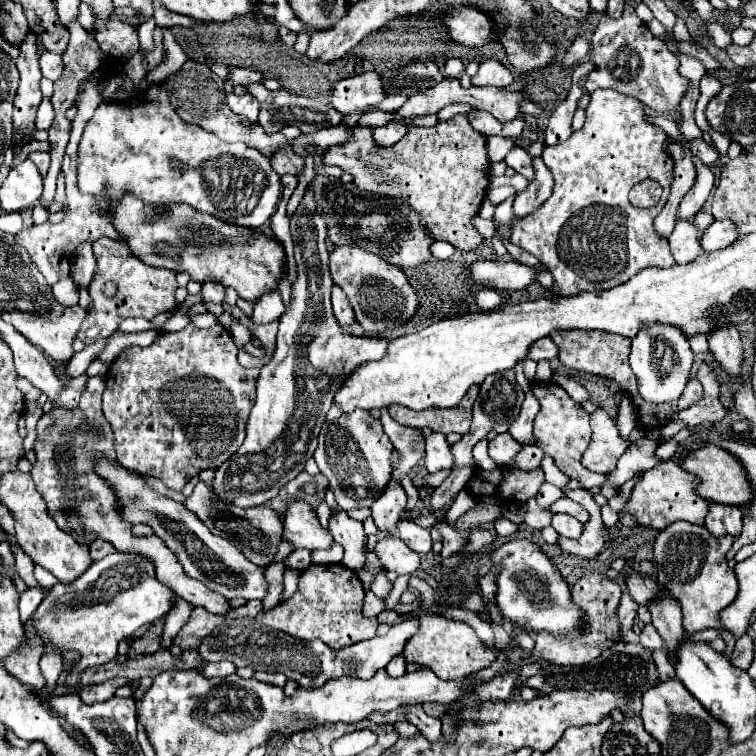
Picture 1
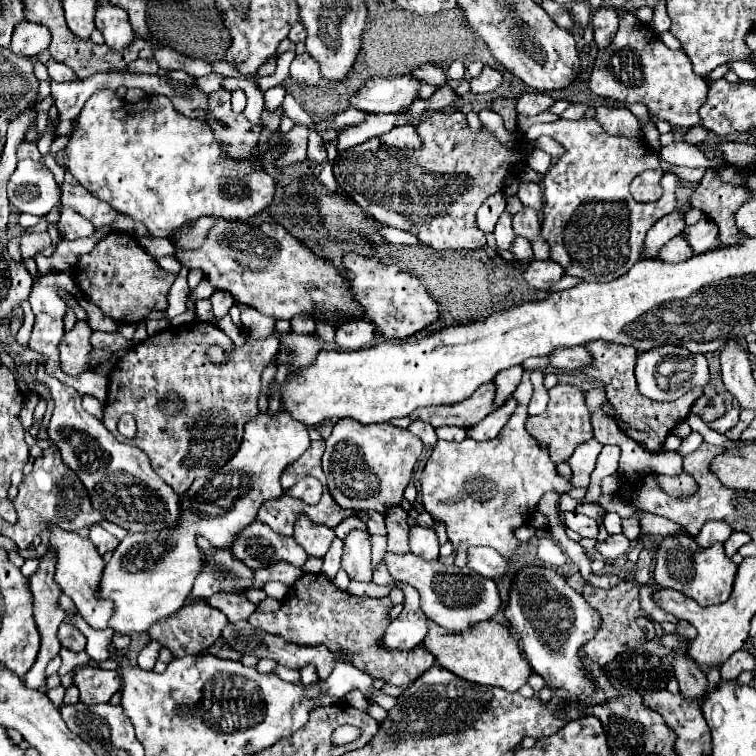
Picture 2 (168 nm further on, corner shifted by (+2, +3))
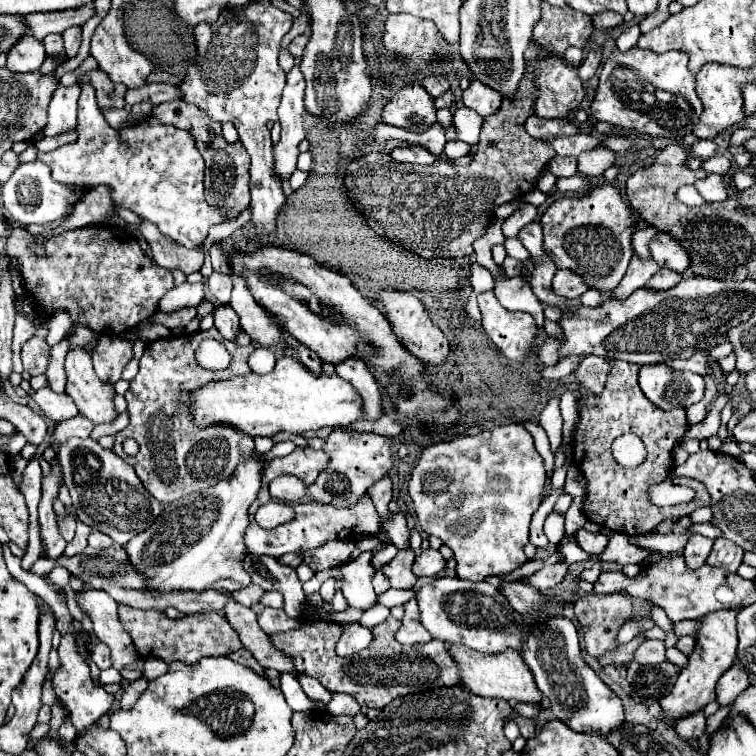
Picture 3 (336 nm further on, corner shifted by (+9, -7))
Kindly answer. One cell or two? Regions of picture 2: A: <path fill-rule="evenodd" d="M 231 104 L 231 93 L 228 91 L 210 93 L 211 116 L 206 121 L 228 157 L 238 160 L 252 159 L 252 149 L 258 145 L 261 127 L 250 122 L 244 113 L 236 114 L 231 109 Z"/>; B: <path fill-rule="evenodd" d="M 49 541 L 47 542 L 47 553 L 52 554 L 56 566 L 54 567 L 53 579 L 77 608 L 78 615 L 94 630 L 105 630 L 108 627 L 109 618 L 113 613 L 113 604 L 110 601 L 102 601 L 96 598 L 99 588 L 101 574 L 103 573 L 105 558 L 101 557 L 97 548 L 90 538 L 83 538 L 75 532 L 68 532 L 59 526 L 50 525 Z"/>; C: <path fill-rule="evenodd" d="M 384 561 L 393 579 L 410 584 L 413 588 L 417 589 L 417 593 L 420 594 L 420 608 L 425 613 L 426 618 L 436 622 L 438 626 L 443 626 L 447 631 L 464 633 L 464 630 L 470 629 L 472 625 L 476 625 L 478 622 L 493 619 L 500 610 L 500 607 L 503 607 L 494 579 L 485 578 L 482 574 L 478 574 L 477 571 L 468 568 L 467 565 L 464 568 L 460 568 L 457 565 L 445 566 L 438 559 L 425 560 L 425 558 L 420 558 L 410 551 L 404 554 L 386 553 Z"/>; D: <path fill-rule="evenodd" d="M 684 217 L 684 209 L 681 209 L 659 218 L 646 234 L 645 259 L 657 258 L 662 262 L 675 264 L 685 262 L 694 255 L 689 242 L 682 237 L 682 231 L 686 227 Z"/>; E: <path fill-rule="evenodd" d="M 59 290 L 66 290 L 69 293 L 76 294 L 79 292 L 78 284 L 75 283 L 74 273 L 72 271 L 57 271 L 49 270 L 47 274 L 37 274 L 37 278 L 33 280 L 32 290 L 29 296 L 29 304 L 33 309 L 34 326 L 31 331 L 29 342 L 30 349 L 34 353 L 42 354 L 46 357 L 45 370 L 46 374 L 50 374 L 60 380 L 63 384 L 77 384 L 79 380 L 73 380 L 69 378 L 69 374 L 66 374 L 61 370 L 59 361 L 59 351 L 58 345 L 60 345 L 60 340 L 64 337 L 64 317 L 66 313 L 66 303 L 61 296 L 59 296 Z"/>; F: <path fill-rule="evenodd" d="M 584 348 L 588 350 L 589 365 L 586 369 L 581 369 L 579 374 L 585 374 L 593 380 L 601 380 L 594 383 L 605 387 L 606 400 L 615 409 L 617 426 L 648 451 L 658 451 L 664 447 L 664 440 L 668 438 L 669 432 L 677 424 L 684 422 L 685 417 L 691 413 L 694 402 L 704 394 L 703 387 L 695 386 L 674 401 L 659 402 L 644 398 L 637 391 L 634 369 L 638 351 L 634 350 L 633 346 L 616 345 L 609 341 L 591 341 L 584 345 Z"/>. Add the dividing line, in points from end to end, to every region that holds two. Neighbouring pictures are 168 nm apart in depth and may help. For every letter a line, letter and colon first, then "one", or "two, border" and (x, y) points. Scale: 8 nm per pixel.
A: one
B: one
C: one
D: two, border (681, 235), (671, 237), (659, 249), (657, 257)
E: one
F: one

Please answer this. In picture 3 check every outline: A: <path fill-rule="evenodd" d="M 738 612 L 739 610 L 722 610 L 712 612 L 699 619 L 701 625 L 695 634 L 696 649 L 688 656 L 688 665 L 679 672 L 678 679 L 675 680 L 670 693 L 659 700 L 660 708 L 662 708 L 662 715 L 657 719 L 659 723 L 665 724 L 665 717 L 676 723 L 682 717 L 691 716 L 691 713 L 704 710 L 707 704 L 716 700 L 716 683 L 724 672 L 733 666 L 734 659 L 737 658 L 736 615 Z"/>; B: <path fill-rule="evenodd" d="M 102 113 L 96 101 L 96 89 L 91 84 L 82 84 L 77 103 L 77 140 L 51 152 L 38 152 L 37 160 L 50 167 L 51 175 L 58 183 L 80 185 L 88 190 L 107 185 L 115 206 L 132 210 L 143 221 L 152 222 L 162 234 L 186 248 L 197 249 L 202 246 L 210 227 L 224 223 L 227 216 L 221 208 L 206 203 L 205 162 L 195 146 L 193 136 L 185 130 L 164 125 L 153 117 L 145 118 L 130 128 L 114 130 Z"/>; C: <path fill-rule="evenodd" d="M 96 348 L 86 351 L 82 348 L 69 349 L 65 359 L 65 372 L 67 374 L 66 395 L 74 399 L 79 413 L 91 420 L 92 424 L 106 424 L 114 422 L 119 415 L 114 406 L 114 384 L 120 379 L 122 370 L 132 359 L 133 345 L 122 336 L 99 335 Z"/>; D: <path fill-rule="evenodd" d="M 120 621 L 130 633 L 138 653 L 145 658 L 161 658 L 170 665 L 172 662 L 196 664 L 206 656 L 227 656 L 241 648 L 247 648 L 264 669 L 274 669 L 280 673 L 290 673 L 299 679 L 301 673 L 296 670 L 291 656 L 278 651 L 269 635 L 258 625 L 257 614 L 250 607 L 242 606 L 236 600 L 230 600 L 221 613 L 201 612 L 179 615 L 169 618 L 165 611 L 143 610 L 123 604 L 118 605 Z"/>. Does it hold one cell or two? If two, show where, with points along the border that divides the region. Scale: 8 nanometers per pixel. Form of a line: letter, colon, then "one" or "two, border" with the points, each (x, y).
A: one
B: one
C: two, border (90, 351), (90, 359), (95, 375), (103, 381), (112, 383)
D: two, border (222, 612), (229, 625), (238, 634), (243, 647)

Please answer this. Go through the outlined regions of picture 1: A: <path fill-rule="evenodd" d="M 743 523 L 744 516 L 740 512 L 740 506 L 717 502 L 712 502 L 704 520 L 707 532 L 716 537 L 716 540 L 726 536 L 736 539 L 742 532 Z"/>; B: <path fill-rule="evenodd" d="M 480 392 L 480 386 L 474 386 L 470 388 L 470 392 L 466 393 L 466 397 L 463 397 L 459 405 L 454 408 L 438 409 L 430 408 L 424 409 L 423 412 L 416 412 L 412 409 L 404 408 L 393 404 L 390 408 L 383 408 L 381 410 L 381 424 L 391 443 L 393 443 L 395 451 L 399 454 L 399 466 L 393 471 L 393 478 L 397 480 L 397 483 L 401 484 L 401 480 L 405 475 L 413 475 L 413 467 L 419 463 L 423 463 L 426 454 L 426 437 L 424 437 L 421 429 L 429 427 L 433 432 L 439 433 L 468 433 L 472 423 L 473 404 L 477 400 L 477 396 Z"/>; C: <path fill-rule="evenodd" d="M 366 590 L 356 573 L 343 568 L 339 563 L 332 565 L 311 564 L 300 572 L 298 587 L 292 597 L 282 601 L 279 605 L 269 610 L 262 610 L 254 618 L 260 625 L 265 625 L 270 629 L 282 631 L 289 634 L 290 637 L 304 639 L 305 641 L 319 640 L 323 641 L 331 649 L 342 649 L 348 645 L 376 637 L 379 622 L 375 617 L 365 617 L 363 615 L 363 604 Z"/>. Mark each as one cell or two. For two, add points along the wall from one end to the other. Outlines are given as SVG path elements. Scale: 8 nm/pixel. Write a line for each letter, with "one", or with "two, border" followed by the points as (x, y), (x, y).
A: one
B: two, border (388, 408), (388, 414), (400, 424), (417, 426), (420, 429)
C: one

